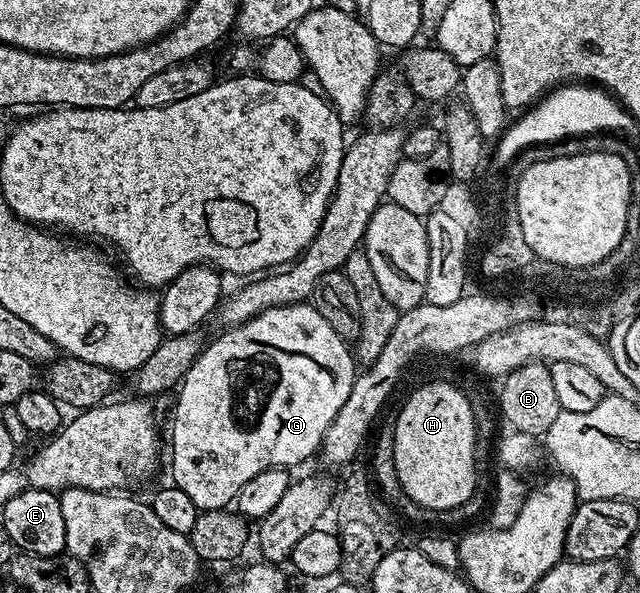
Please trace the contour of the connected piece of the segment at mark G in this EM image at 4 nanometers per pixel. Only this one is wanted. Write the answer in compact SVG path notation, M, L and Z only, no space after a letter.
M313 304L273 306L221 332L211 346L209 343L203 349L182 379L176 390L178 403L174 406L172 482L192 499L200 512L229 507L240 488L268 468L294 468L297 462L313 454L315 457L336 412L348 400L356 377L356 358L351 347Z

